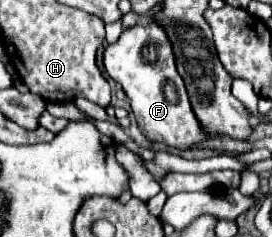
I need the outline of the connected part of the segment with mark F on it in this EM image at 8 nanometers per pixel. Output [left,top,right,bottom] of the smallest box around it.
[104,22,212,150]

